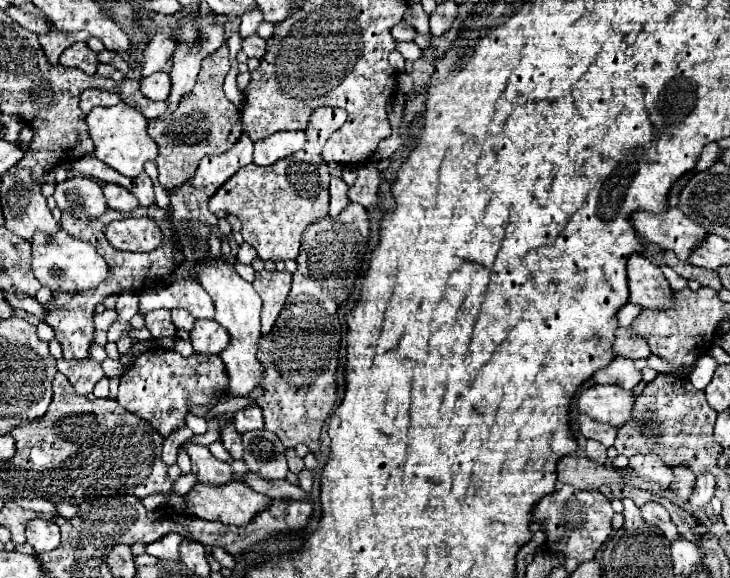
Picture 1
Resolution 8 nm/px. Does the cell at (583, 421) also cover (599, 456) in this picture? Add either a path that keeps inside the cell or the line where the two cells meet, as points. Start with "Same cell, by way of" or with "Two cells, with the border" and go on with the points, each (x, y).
Two cells, with the border (587, 439), (597, 440), (598, 442), (601, 442), (607, 449)

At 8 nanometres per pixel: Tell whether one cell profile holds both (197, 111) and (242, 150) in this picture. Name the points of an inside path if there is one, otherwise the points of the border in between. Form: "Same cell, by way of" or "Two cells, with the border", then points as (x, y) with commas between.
Two cells, with the border (174, 190), (189, 182), (196, 175), (200, 162), (206, 156), (220, 155), (227, 152), (236, 144), (243, 133)

